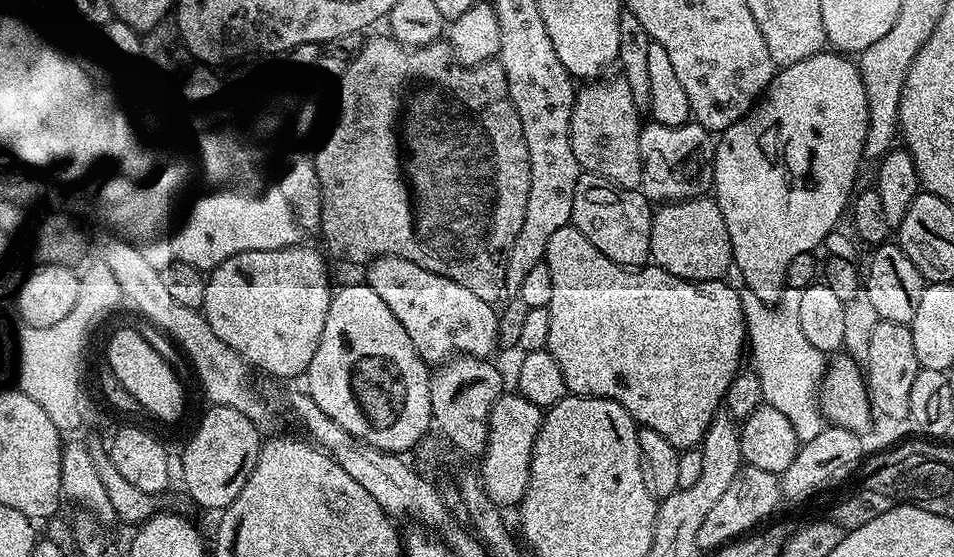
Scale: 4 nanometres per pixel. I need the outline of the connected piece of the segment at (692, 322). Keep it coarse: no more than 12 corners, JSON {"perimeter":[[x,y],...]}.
{"perimeter":[[546,242],[573,396],[694,448],[746,356],[740,293]]}

